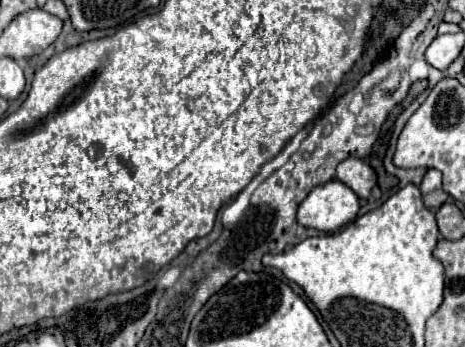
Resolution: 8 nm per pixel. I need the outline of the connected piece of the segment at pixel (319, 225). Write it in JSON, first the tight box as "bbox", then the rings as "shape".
{"bbox":[297,179,359,231],"shape":[[[339,179],[317,185],[299,205],[297,221],[317,231],[337,231],[359,213],[359,197]]]}

